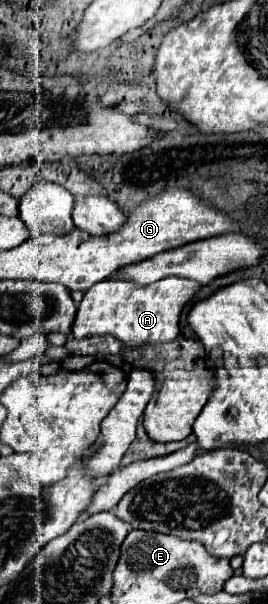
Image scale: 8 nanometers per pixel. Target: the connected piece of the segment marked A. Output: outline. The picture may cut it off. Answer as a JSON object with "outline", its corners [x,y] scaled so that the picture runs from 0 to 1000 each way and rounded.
{"outline":[[[627,457],[552,474],[515,474],[455,460],[381,464],[313,487],[269,536],[269,556],[321,560],[343,553],[425,553],[470,573],[642,566],[672,553],[672,520],[687,507],[746,480],[754,470],[664,457]]]}

